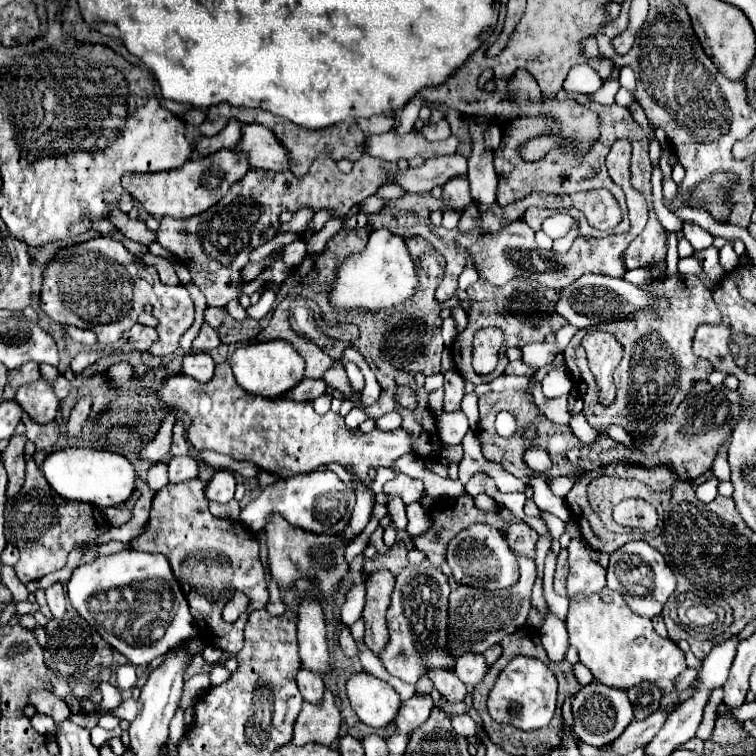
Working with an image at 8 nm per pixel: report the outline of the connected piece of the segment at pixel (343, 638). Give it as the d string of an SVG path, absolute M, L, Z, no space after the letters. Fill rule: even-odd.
M346 626L340 632L340 646L342 646L342 650L344 650L346 656L356 656L358 654L356 642L354 642L354 638L352 638L352 634L350 634L350 630Z

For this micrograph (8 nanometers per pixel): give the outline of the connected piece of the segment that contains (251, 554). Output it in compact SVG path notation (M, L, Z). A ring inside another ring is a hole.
M188 480L162 488L152 502L144 534L130 540L130 550L160 552L170 560L172 572L188 598L200 640L234 656L244 648L244 624L248 614L244 612L230 624L222 620L222 608L236 590L250 598L248 610L266 608L268 588L258 556L260 546L254 534L248 532L242 522L214 518L208 510L208 500L204 498L204 486L206 482L202 480Z

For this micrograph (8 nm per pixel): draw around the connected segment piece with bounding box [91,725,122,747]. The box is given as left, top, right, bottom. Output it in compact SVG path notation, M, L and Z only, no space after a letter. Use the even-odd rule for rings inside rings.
M96 725L91 730L92 743L96 747L100 747L102 744L107 742L110 738L120 737L122 735L122 729L118 726L113 730L105 730Z

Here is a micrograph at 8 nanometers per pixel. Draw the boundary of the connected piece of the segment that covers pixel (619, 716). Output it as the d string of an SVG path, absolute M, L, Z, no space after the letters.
M592 682L584 686L574 698L572 698L572 712L574 712L574 730L580 736L582 742L590 746L604 746L614 742L626 726L632 722L632 704L624 690L608 688L600 682Z

